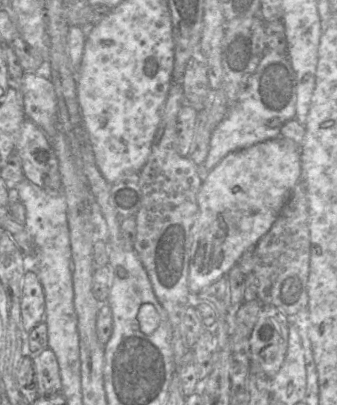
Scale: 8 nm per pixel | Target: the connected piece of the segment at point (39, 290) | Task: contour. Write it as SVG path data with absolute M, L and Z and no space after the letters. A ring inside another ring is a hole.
M28 272L24 275L20 308L22 325L26 332L30 333L44 321L44 290L34 272Z

